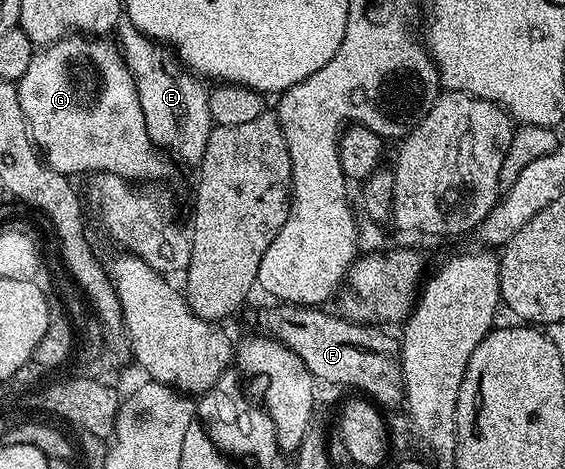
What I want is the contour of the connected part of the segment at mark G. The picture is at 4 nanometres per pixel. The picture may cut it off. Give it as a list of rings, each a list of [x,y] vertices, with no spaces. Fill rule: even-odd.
[[[68,35],[36,52],[33,63],[29,63],[29,71],[25,71],[17,83],[21,111],[27,120],[31,140],[43,160],[58,173],[112,173],[132,183],[162,182],[159,180],[170,171],[172,162],[151,144],[135,76],[122,56],[111,57],[110,47],[99,41],[102,40],[87,35]]]

